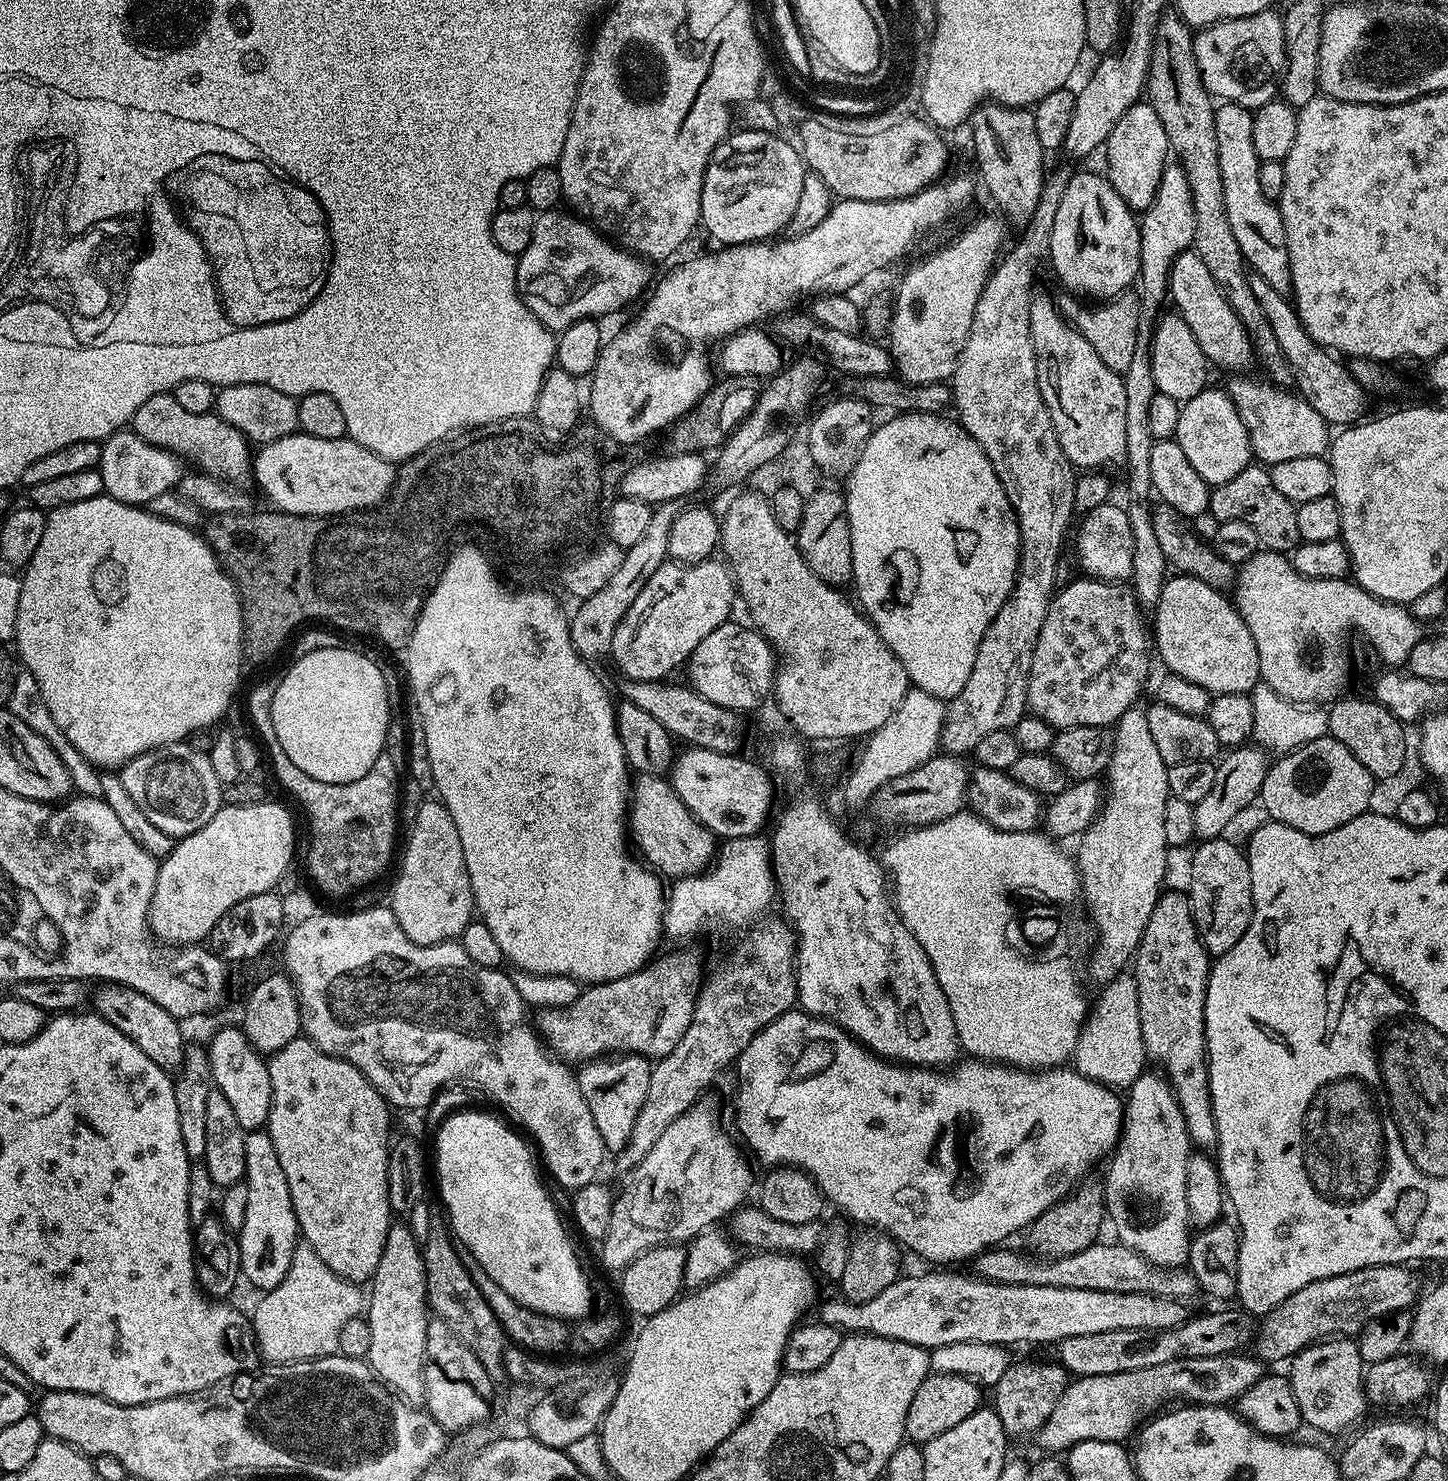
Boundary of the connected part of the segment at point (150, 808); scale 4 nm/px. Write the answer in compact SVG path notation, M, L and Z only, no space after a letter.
M187 743L165 744L153 752L144 752L128 761L119 769L122 786L126 786L130 798L166 834L174 838L194 834L222 806L222 786L210 766L207 755L196 748L187 748Z

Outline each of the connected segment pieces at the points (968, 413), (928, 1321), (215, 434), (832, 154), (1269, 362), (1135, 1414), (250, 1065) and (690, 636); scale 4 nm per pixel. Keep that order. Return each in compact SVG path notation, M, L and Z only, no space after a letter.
M1056 172L1047 177L1044 189L1040 192L1040 201L1035 211L1028 217L1026 230L1020 241L1003 253L1002 259L993 269L988 282L980 295L978 306L974 312L974 322L970 326L970 334L966 346L956 362L956 373L950 381L951 397L958 408L958 423L966 429L982 446L986 458L994 466L1002 486L1016 511L1020 527L1020 571L1016 577L1016 585L1010 598L998 610L994 622L986 630L982 642L978 646L978 654L974 658L974 670L970 670L970 678L966 678L966 686L947 705L944 717L944 735L942 748L948 754L971 753L976 743L986 734L994 734L994 730L1003 728L1015 729L1026 714L1028 707L1028 671L1032 665L1032 651L1038 642L1038 634L1042 630L1042 622L1046 622L1046 610L1052 604L1057 588L1054 584L1054 570L1057 569L1058 558L1065 551L1064 535L1072 524L1075 513L1075 486L1077 469L1072 467L1066 458L1062 446L1058 442L1058 434L1054 430L1054 422L1050 418L1050 410L1042 398L1042 390L1038 386L1038 366L1034 358L1034 342L1030 338L1030 308L1032 301L1032 267L1048 256L1050 234L1054 230L1054 217L1058 214L1058 202L1062 202L1062 194L1068 185L1069 173Z
M932 1270L926 1276L906 1276L901 1275L892 1285L882 1290L877 1297L872 1298L865 1304L854 1304L849 1300L837 1298L837 1300L828 1300L820 1308L819 1319L823 1323L843 1330L848 1334L867 1334L869 1336L881 1336L882 1338L890 1338L891 1340L901 1340L902 1342L910 1342L914 1346L922 1346L929 1350L938 1346L946 1346L950 1342L982 1342L983 1344L999 1344L1001 1346L1013 1346L1012 1344L1020 1344L1025 1340L1028 1344L1052 1344L1070 1338L1071 1336L1081 1336L1082 1334L1102 1334L1103 1332L1113 1332L1119 1328L1135 1328L1137 1330L1159 1330L1162 1328L1176 1328L1189 1319L1190 1312L1183 1308L1181 1301L1176 1298L1166 1296L1151 1296L1146 1292L1103 1292L1102 1290L1082 1290L1081 1288L1059 1288L1058 1286L1034 1286L1033 1284L1001 1284L994 1280L986 1280L972 1276L955 1276L954 1273L948 1272L952 1270Z
M163 392L150 398L150 402L142 402L132 415L130 428L154 446L165 448L181 458L193 456L204 470L215 470L220 474L224 471L240 472L250 464L250 444L242 433L215 414L189 414L187 410L182 410L182 406L174 402L171 392Z
M804 118L798 124L798 147L805 165L819 174L826 186L830 186L833 197L842 200L901 200L921 192L923 188L931 188L948 164L948 148L940 137L943 135L931 123L920 120L896 120L881 132L843 132L824 120Z
M1161 15L1160 19L1156 21L1156 36L1152 39L1152 61L1148 71L1146 100L1147 103L1154 106L1154 110L1158 110L1158 118L1162 118L1162 126L1166 126L1169 149L1175 155L1176 152L1180 155L1179 163L1182 165L1184 173L1188 175L1194 202L1194 238L1192 239L1194 250L1200 255L1202 262L1206 262L1206 270L1210 270L1214 282L1224 291L1224 297L1228 299L1228 305L1232 307L1234 314L1238 314L1248 335L1248 341L1252 343L1255 359L1260 359L1261 366L1268 371L1267 379L1273 385L1288 390L1288 387L1291 389L1294 384L1292 367L1284 357L1282 346L1278 346L1278 338L1274 338L1274 326L1270 326L1270 318L1266 318L1266 310L1262 310L1258 298L1254 298L1254 290L1248 281L1249 273L1246 271L1244 255L1238 242L1234 242L1234 230L1230 230L1230 218L1226 218L1222 174L1218 170L1218 138L1214 130L1214 118L1216 117L1214 100L1209 96L1206 86L1202 82L1198 62L1192 53L1193 33L1179 15L1168 15Z
M1231 1352L1229 1356L1194 1358L1163 1364L1161 1368L1151 1370L1073 1379L1064 1389L1062 1398L1058 1398L1054 1414L1050 1414L1050 1418L1041 1426L1038 1433L1040 1444L1052 1451L1049 1453L1060 1454L1086 1440L1127 1441L1127 1436L1131 1437L1137 1431L1143 1412L1151 1413L1155 1404L1172 1400L1175 1396L1180 1402L1207 1402L1217 1406L1239 1401L1244 1392L1250 1390L1250 1386L1263 1380L1266 1375L1265 1361L1252 1354L1244 1355L1248 1354Z
M220 1028L206 1044L208 1057L208 1076L215 1091L226 1094L227 1101L234 1109L234 1115L245 1130L260 1130L268 1123L272 1087L270 1086L270 1070L267 1059L257 1052L254 1045L242 1034L228 1036L224 1028Z
M709 558L697 564L666 562L650 574L646 586L634 598L630 610L622 618L618 630L612 639L610 660L620 667L620 672L628 680L663 681L676 667L687 665L692 659L692 652L706 638L706 634L714 634L722 625L729 623L732 603L738 600L736 577L723 559Z

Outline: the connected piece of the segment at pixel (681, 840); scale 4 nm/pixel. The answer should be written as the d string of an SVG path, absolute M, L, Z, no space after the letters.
M654 772L639 773L630 784L630 803L626 817L630 840L641 852L643 863L658 870L661 877L694 876L713 863L718 851L718 837L692 817L692 811L672 789L663 775Z

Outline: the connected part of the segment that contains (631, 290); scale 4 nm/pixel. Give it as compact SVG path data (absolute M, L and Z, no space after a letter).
M553 210L536 217L536 225L534 226L534 238L530 238L530 246L526 246L526 250L516 261L516 288L520 292L520 300L534 314L534 318L538 318L538 322L542 322L542 326L546 326L549 332L559 334L568 328L575 320L586 320L589 318L601 318L607 312L612 312L615 308L620 308L627 302L631 296L636 296L644 288L644 283L648 280L649 265L643 259L637 258L635 255L629 254L627 251L621 250L613 241L605 238L601 233L597 232L587 220L573 214L568 210Z

